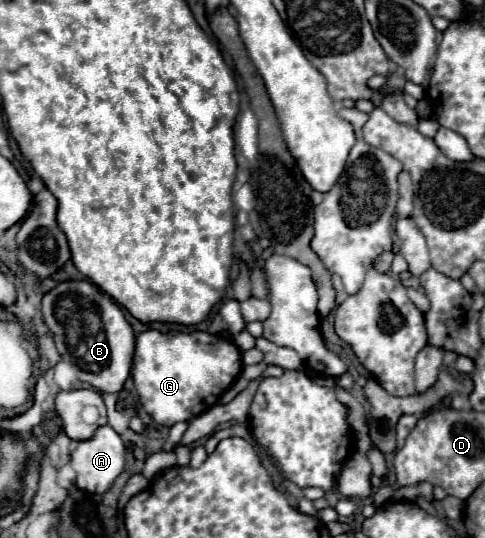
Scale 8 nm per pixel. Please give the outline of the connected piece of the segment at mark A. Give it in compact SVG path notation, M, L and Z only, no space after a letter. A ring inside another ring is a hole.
M108 425L100 427L96 431L94 439L74 443L70 465L76 471L76 487L86 493L106 493L112 487L114 479L122 473L124 457L126 457L126 447L124 447L120 435Z

